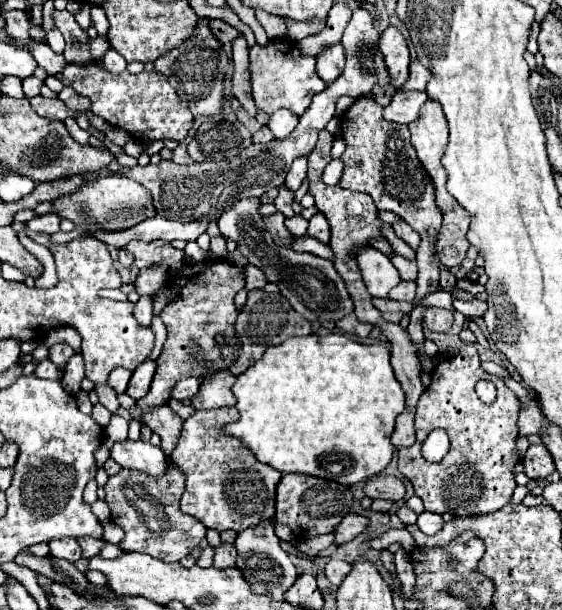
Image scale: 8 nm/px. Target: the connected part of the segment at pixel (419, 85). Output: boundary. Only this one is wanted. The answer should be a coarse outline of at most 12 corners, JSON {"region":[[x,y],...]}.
{"region":[[410,63],[402,91],[424,91],[432,73],[422,63]]}

